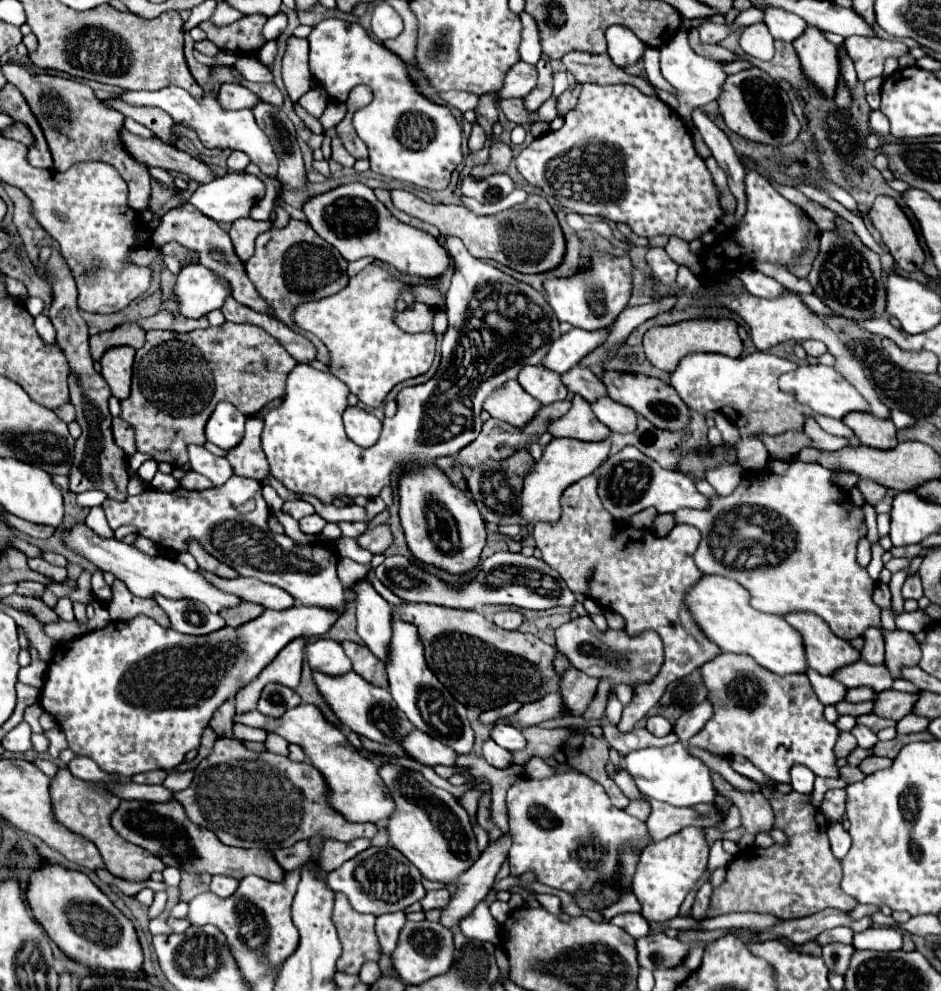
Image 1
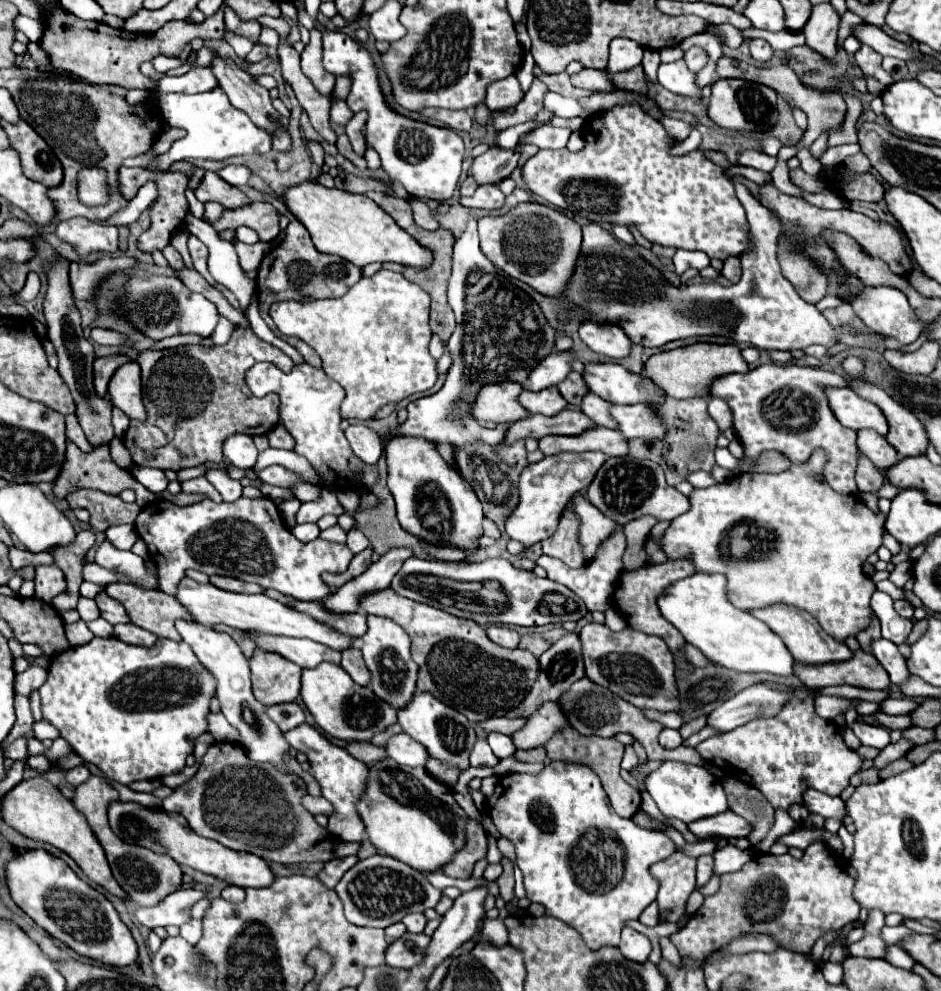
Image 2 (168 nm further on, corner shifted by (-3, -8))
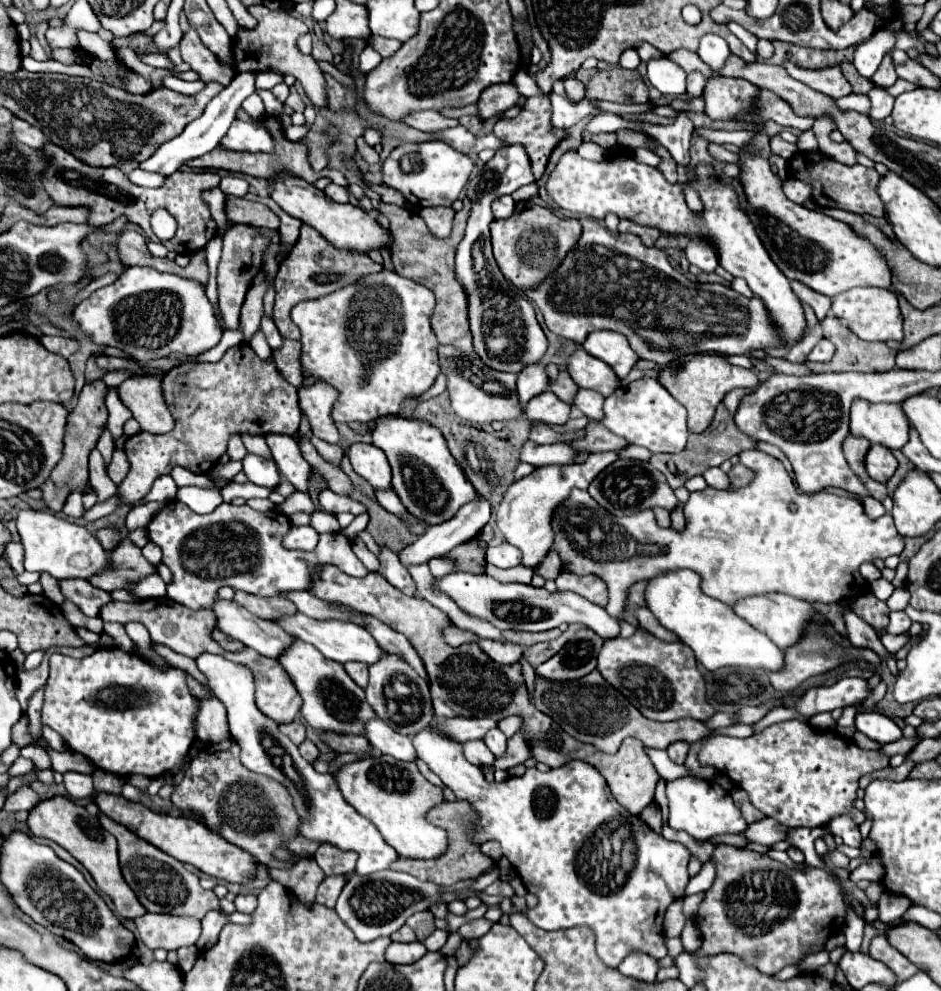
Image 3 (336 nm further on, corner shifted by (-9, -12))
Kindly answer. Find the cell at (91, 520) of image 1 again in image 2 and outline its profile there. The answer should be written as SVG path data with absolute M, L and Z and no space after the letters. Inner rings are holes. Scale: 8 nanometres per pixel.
M104 539L100 545L96 545L96 563L106 567L108 571L128 575L140 587L158 587L158 579L144 569L144 559L134 555L132 551L116 549L110 539Z

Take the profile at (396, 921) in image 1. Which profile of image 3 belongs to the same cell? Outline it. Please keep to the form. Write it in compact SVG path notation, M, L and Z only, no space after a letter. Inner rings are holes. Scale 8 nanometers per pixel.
M404 925L404 927L398 929L394 935L390 935L390 939L392 939L392 941L402 941L402 943L414 943L414 941L418 941L416 933L414 933L408 925Z

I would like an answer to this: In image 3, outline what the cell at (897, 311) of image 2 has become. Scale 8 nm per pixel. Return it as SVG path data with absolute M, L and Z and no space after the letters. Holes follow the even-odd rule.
M850 289L832 299L832 315L842 319L846 327L864 341L900 341L902 339L902 315L898 299L888 289Z

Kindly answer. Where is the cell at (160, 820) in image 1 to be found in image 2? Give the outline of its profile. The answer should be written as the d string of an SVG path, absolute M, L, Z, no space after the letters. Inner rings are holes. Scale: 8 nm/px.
M116 801L108 807L108 817L110 817L112 831L126 843L148 847L150 851L160 853L160 855L170 855L178 865L186 865L196 871L208 873L230 885L240 885L244 889L246 887L270 887L270 883L274 883L276 879L274 871L264 859L256 855L248 855L246 851L228 851L228 847L212 839L196 835L188 827L188 821L182 815L166 813L162 809L148 809L138 803Z

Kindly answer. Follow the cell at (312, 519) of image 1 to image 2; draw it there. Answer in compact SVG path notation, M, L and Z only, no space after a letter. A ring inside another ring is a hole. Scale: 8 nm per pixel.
M296 525L292 529L292 533L294 533L296 539L300 539L300 541L306 543L306 541L314 541L318 537L320 529L318 529L318 525Z

